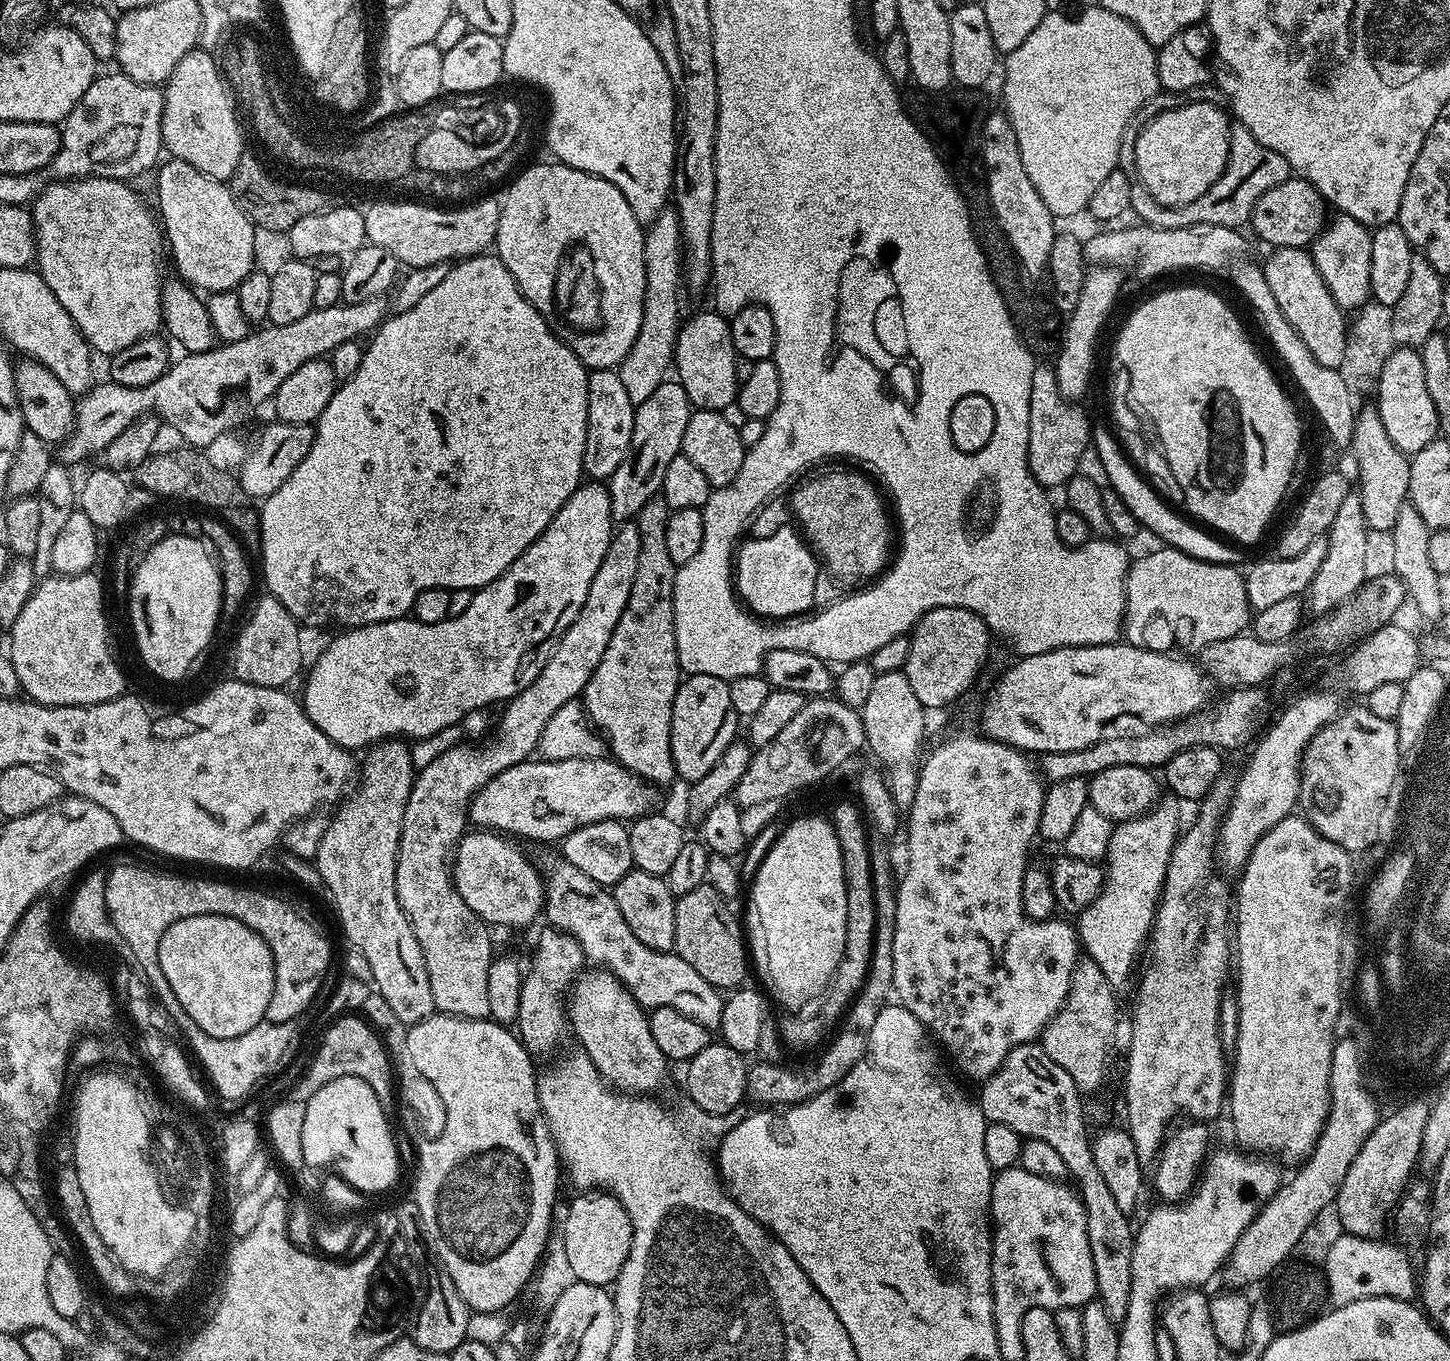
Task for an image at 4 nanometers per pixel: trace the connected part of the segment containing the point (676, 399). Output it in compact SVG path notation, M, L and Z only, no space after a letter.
M665 379L664 383L646 398L646 402L636 405L634 414L634 438L630 438L630 450L606 482L610 494L612 519L617 525L635 521L642 506L661 495L660 487L666 478L670 462L681 455L682 434L686 434L686 422L690 422L694 409L686 390L675 379Z

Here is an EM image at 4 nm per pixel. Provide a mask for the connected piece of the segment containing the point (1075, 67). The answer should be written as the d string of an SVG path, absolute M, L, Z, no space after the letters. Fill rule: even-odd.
M1093 4L1092 7L1086 9L1080 16L1076 18L1068 18L1067 13L1064 12L1049 12L1045 13L1045 16L1034 28L1033 33L1030 34L1029 38L1026 38L1024 42L1022 42L1021 46L1018 46L1017 50L1014 50L1010 53L1007 53L1005 57L1005 64L1003 61L1002 64L1002 72L1004 68L1004 89L1002 89L1002 95L1007 99L1009 108L1012 111L1012 119L1015 120L1014 123L1014 134L1018 138L1018 150L1022 150L1022 166L1026 166L1026 174L1030 174L1030 182L1034 182L1034 190L1038 190L1038 194L1042 198L1042 202L1046 202L1046 206L1051 205L1052 208L1056 210L1056 212L1074 212L1077 208L1085 208L1087 209L1088 203L1090 202L1090 197L1094 195L1094 190L1096 187L1106 179L1106 174L1110 174L1112 169L1117 167L1116 159L1118 158L1118 150L1120 149L1120 143L1122 142L1122 138L1129 131L1128 123L1131 122L1132 119L1135 118L1136 112L1138 113L1143 109L1144 104L1148 100L1153 100L1156 95L1158 95L1159 90L1161 89L1160 83L1158 82L1158 74L1157 74L1157 49L1155 45L1152 45L1148 39L1139 31L1136 27L1130 22L1126 22L1124 18L1119 18L1118 14L1114 14L1113 11L1108 11L1105 8L1101 7L1099 4ZM1108 120L1112 120L1112 140L1108 140Z

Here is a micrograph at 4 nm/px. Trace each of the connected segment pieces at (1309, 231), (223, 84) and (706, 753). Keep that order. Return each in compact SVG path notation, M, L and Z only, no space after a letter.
M1289 178L1286 182L1278 182L1274 190L1266 190L1266 194L1258 198L1252 211L1250 228L1256 231L1256 236L1262 243L1272 244L1273 249L1307 249L1324 231L1329 216L1329 205L1313 184L1299 178Z
M199 46L193 48L178 66L174 66L174 74L170 74L163 85L163 151L171 159L190 162L194 170L202 170L202 174L210 178L228 182L246 151L246 145L240 120L236 117L237 101L217 57L215 60L212 56L215 55L211 51Z
M694 674L681 679L680 689L674 698L670 728L670 748L677 777L685 782L706 778L723 752L737 739L736 727L739 724L741 727L742 720L734 710L729 681L710 674Z

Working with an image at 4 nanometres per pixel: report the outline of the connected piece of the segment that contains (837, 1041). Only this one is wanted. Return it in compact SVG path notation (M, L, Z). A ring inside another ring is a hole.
M851 1013L844 1021L843 1028L837 1031L833 1038L818 1054L818 1062L806 1064L803 1068L794 1068L782 1064L768 1062L754 1064L749 1067L747 1074L747 1090L745 1097L753 1100L756 1106L791 1106L805 1102L826 1089L836 1087L836 1084L849 1073L857 1062L868 1051L869 1034L874 1028L876 1018L857 1018Z

